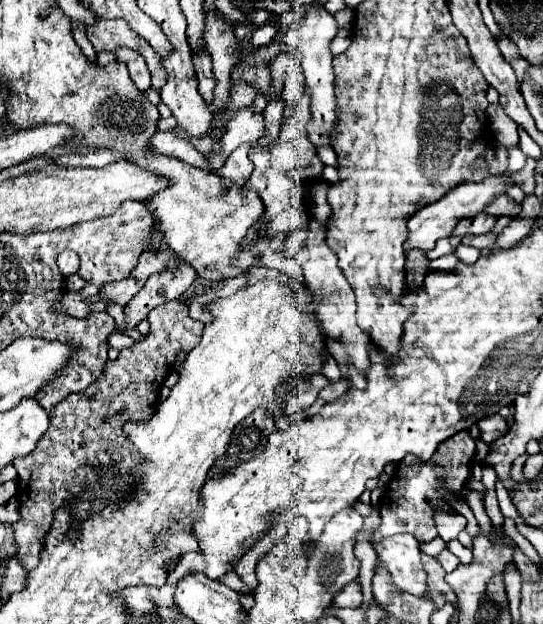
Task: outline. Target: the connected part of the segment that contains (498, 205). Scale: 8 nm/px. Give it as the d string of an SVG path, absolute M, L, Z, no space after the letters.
M505 193L496 196L483 211L493 217L517 217L521 213L521 203Z

